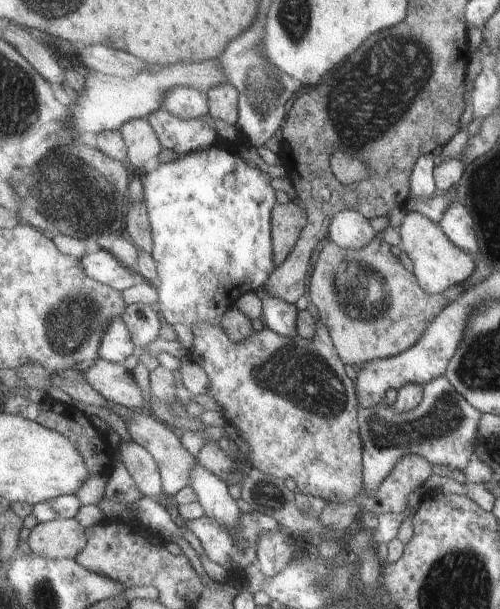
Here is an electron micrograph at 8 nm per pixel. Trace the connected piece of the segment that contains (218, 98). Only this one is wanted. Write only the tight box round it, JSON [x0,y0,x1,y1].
[207,83,241,127]

